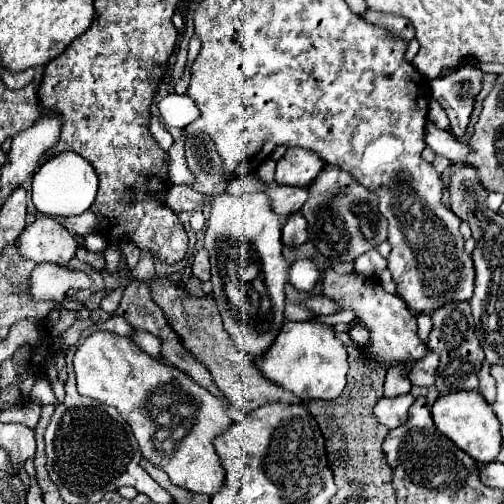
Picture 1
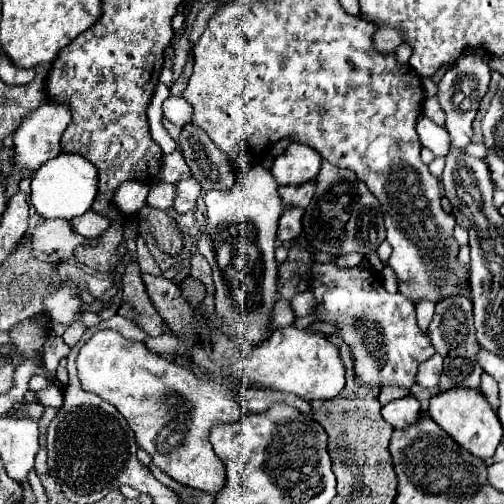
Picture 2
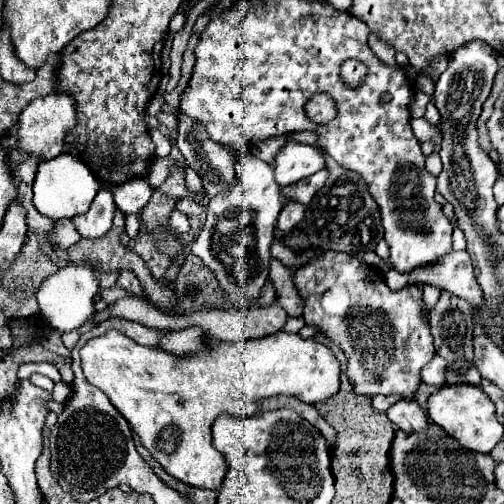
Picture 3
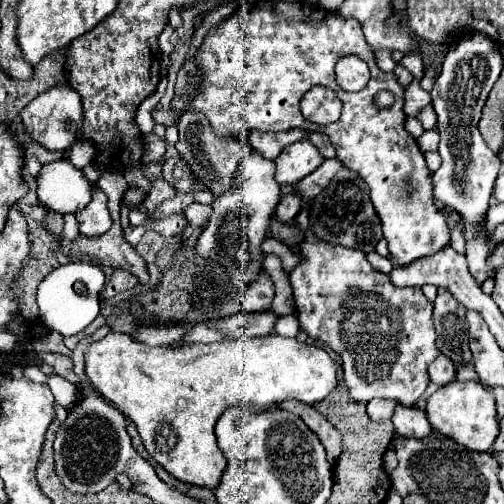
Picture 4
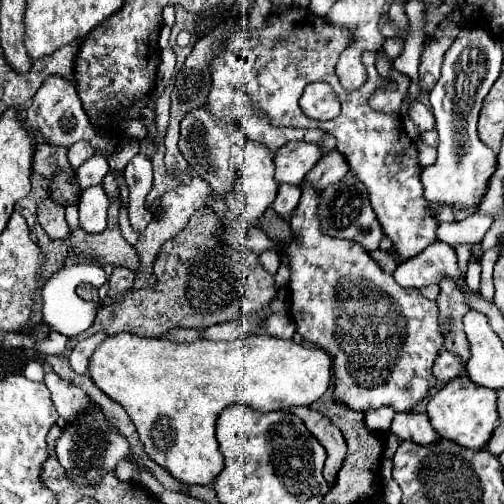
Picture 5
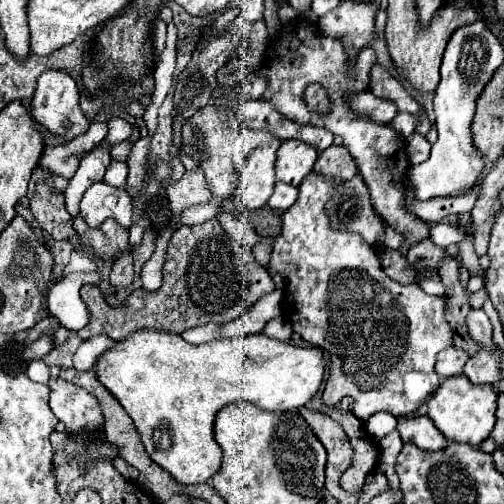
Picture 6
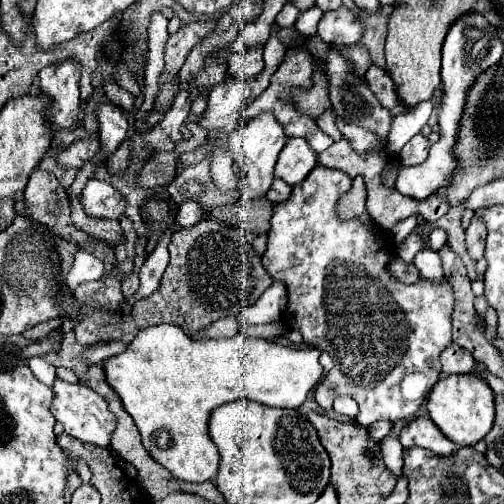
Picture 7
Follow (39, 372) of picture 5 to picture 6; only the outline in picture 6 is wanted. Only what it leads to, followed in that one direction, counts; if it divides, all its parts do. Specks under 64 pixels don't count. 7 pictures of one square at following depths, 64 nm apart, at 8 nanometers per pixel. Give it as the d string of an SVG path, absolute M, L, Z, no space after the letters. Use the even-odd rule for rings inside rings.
M32 360L32 362L28 364L26 374L28 374L28 378L34 380L34 382L44 382L44 384L46 384L46 382L50 380L50 370L48 370L48 366L46 366L42 360Z

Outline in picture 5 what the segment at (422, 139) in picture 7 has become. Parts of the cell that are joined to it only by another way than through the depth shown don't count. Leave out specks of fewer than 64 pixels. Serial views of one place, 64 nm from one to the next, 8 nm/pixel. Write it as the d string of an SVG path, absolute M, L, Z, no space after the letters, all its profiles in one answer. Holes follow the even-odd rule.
M416 140L416 146L418 146L418 154L420 154L420 164L422 166L428 166L428 164L436 162L436 148L426 146L420 140Z

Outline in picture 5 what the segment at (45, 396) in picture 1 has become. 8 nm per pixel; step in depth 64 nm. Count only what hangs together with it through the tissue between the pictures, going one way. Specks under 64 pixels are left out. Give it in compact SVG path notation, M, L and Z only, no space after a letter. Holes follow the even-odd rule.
M48 372L44 382L46 382L48 390L52 392L52 402L58 410L58 414L62 418L66 418L68 422L78 418L80 412L90 408L90 404L92 404L90 398L78 386L62 380L56 372Z

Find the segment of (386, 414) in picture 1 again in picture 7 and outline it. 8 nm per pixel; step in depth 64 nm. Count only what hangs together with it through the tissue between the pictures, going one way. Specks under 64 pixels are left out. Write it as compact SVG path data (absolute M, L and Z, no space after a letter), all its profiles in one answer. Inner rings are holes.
M418 416L412 422L404 424L404 428L400 432L400 442L404 448L420 446L420 448L428 448L440 456L448 456L456 450L456 444L452 440L448 440L428 416L424 416L424 418Z

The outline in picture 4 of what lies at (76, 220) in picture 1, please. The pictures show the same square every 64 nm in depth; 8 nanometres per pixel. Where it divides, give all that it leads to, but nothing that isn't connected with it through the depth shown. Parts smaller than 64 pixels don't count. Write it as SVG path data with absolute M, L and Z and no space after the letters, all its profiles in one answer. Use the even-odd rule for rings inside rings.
M94 188L92 202L88 204L88 208L76 214L76 220L78 220L82 236L102 236L104 232L108 232L112 226L112 218L108 210L108 196L100 188Z

